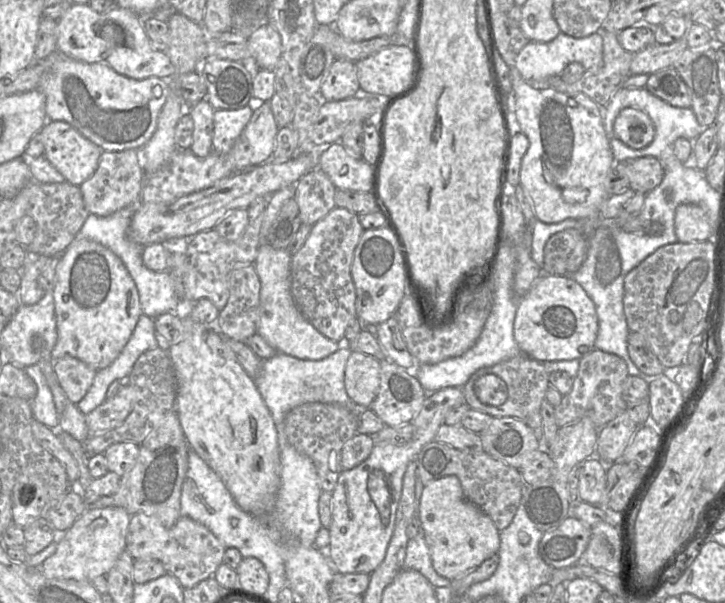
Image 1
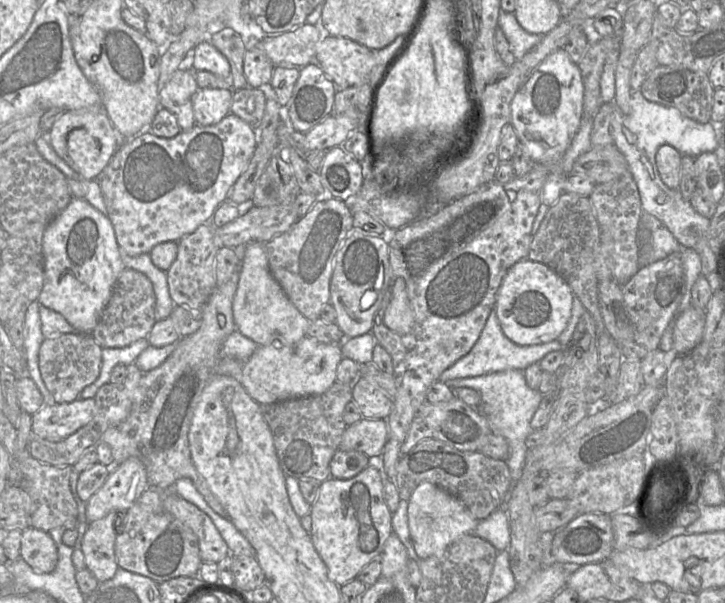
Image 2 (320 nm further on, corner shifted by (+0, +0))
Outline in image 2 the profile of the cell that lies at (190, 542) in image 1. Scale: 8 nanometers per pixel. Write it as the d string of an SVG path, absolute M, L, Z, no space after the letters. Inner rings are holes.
M173 490L163 500L164 510L188 526L197 536L202 562L218 563L229 548L211 518Z

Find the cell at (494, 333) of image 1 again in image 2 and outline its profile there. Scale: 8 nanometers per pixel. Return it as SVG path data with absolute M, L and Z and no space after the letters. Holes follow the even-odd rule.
M494 308L472 349L446 369L440 375L439 381L445 383L452 379L476 377L505 370L524 370L533 363L539 363L539 361L549 352L560 351L562 347L564 346L558 340L524 346L515 344L503 333Z

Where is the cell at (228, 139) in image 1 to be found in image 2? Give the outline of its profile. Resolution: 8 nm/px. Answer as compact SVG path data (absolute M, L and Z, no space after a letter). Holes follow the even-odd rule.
M198 88L192 96L196 124L215 125L231 113L230 106L234 91L227 88Z

